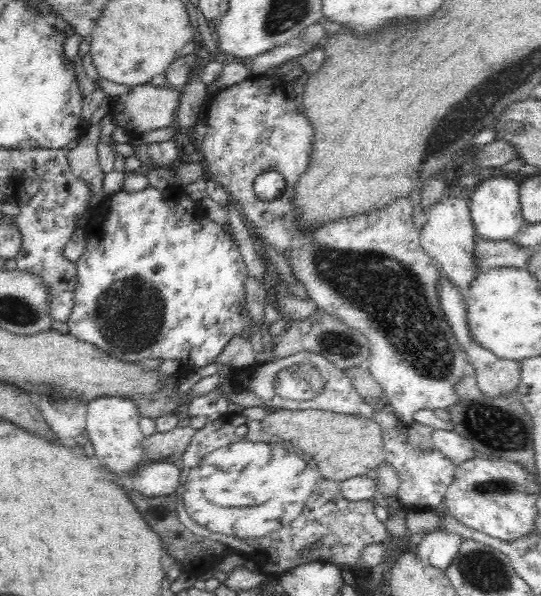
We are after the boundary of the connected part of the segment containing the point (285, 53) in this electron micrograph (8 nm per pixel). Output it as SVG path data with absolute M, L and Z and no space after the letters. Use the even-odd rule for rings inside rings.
M319 23L312 24L286 44L253 58L250 75L266 74L270 69L290 63L291 60L297 57L303 57L305 54L309 54L311 50L318 49L327 37L323 31L323 25Z

